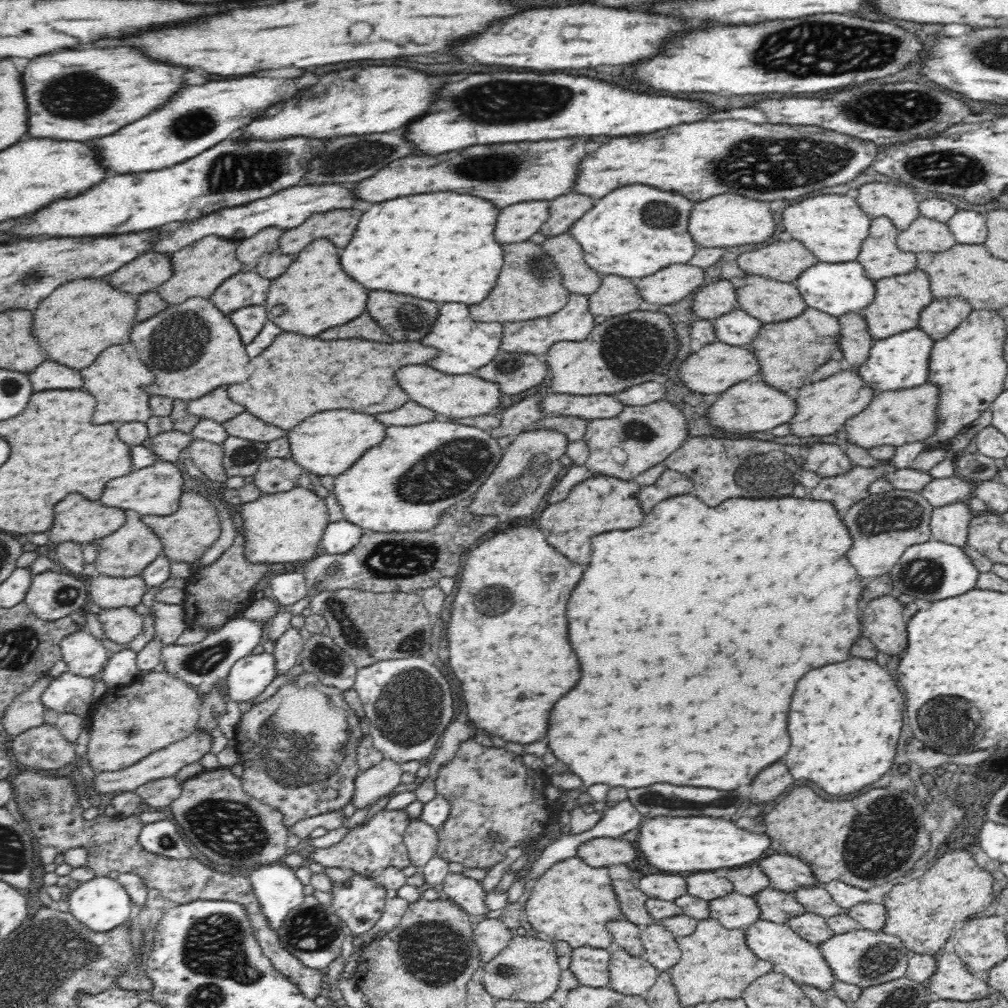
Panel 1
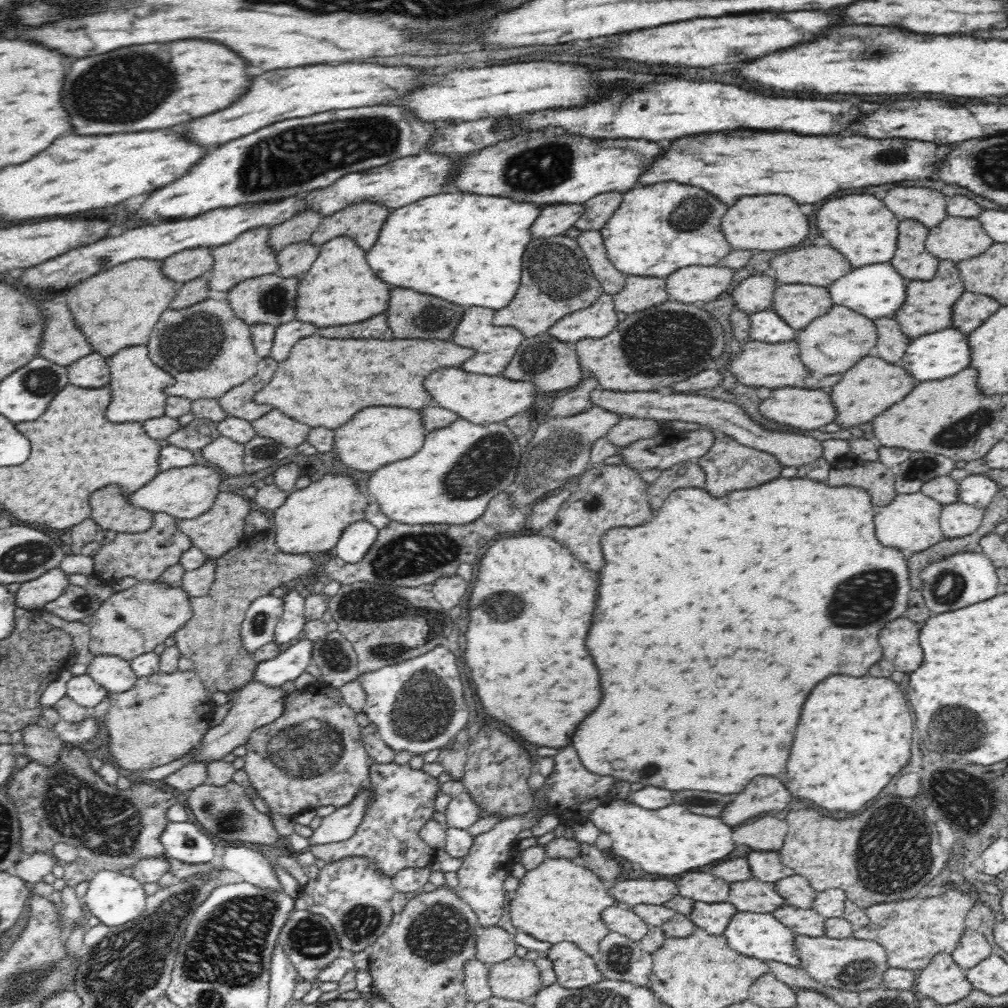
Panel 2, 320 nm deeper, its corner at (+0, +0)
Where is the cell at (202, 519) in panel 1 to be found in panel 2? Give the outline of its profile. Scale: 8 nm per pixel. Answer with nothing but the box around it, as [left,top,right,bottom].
[177,491,254,559]

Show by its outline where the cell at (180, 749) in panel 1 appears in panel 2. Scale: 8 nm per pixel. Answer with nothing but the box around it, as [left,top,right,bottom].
[192,680,289,762]

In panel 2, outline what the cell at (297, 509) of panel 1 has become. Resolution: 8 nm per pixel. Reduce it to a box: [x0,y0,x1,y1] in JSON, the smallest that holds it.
[273,473,373,555]

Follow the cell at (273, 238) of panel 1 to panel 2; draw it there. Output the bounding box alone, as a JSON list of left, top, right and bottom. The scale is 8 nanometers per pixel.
[269,212,324,251]

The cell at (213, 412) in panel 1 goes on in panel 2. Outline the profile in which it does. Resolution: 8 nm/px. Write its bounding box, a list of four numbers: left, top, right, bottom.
[219,358,278,423]

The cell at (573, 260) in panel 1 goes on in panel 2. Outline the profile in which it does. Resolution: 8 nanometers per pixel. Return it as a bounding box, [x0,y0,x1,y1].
[576,230,626,295]

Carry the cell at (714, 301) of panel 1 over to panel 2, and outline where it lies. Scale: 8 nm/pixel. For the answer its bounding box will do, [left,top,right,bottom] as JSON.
[732,276,776,312]

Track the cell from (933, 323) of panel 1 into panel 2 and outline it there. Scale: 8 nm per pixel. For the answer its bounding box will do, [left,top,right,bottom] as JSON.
[951,291,1001,335]

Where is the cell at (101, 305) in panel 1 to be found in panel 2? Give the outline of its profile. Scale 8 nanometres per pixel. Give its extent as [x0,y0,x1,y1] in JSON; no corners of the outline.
[66,260,180,358]

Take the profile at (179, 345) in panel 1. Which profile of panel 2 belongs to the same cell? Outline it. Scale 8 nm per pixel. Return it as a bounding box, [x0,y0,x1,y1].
[148,299,258,401]

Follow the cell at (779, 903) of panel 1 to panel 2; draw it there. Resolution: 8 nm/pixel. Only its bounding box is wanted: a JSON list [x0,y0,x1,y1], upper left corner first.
[730,880,785,913]

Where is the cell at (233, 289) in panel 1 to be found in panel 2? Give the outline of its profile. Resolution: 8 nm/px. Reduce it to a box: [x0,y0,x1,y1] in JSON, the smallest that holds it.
[227,273,298,327]

